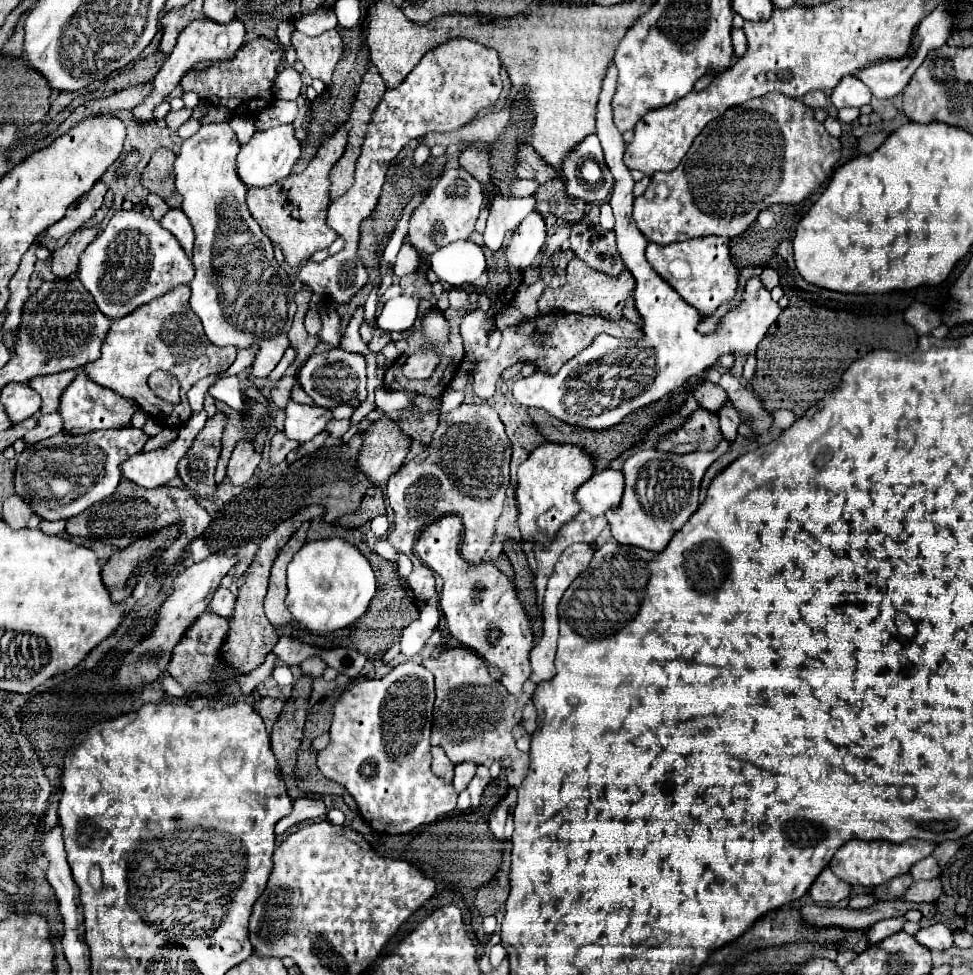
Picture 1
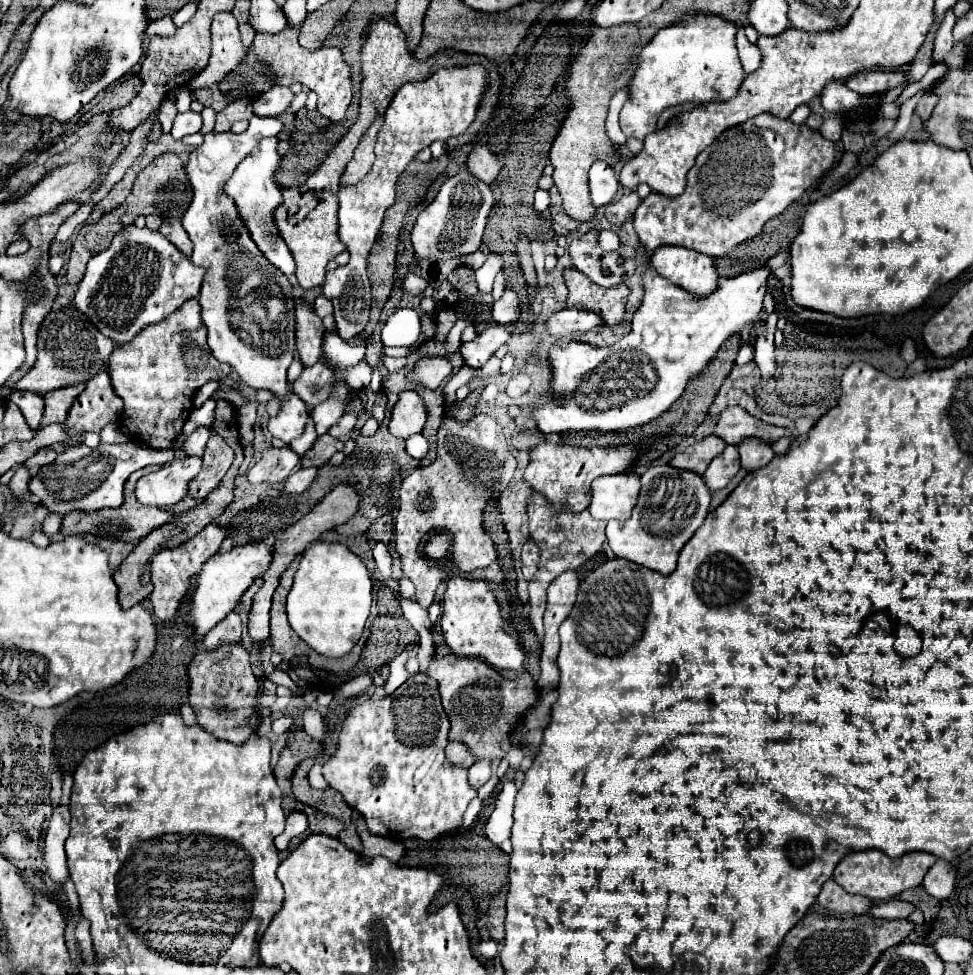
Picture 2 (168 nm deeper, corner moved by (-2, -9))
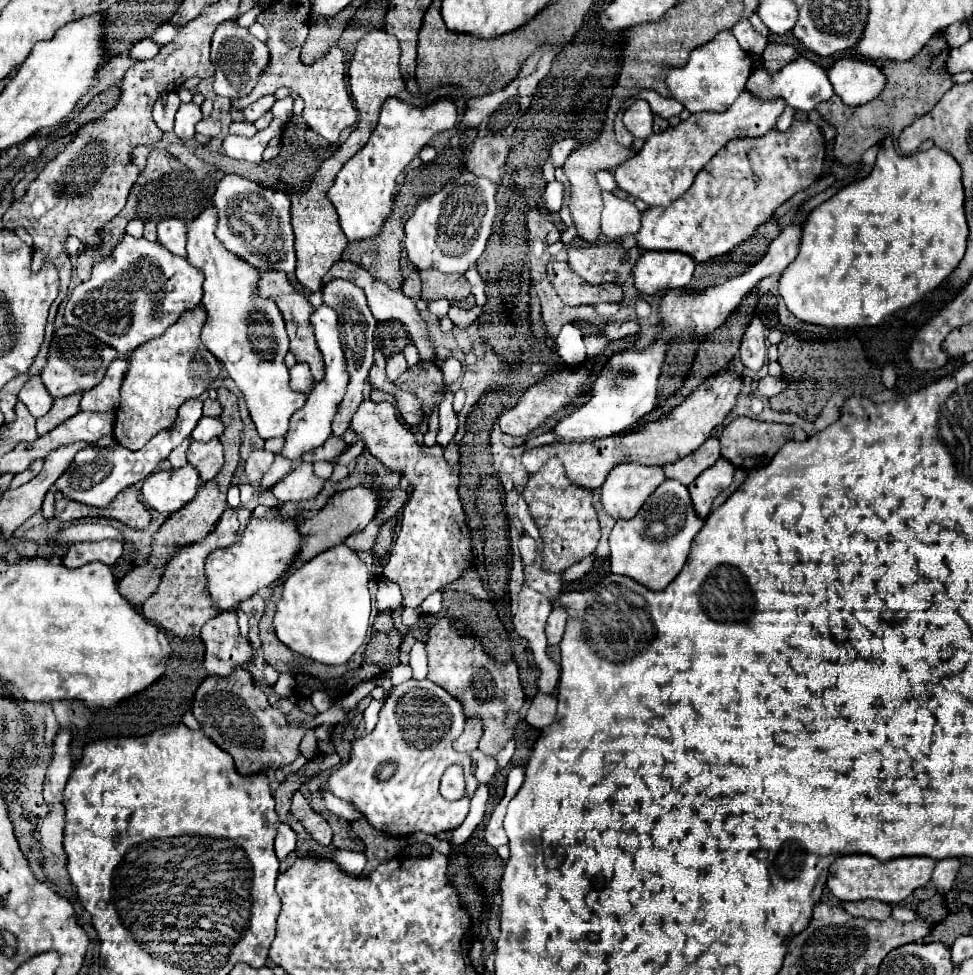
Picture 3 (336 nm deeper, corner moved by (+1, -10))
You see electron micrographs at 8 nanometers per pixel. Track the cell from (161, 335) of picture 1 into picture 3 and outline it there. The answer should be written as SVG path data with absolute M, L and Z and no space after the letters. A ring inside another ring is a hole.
M194 307L180 315L180 319L164 331L164 335L150 339L144 347L136 347L128 357L128 371L120 387L120 405L116 409L114 439L132 451L144 447L154 435L172 427L178 407L196 395L202 395L212 381L218 379L222 363L202 345L200 331L206 321L206 311Z

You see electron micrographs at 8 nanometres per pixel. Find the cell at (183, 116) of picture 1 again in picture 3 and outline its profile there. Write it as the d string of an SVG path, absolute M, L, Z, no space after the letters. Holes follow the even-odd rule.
M182 103L178 113L176 113L176 123L174 123L174 133L180 137L180 139L190 139L194 137L194 127L196 123L202 119L202 113L200 113L200 107L194 105L194 103Z

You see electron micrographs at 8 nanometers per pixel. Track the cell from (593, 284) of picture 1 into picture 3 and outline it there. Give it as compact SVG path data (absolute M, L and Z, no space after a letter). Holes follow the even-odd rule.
M552 261L546 267L548 279L554 285L556 293L566 305L579 307L582 305L596 305L600 301L620 303L622 301L622 287L620 285L588 285L580 279L568 263Z

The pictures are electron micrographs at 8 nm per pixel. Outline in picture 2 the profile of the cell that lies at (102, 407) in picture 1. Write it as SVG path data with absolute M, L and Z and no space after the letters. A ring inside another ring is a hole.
M107 368L103 372L99 372L99 376L91 378L87 384L85 384L85 390L83 394L79 394L79 398L75 400L75 406L71 408L71 414L67 416L67 422L65 426L71 426L71 438L73 440L79 440L83 434L87 432L101 432L101 428L109 422L115 422L119 418L119 414L123 412L123 400L115 394L113 386L111 386L111 378L109 378L109 372Z

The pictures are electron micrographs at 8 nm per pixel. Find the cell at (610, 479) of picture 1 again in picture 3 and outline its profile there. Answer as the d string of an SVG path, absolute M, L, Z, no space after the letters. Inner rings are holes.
M636 463L616 465L602 485L600 501L614 519L632 519L648 495L666 479L662 467Z

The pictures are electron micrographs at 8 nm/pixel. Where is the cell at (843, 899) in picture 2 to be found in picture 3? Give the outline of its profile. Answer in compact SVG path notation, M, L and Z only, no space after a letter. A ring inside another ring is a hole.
M856 901L856 903L838 903L842 907L846 907L846 911L850 915L856 915L856 917L866 917L866 919L876 919L876 921L884 921L890 917L890 911L892 907L888 903L882 903L882 901Z

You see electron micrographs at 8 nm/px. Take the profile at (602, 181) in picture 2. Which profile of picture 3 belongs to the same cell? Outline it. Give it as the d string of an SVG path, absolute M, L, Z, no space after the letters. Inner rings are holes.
M596 171L596 183L602 191L614 191L616 189L616 181L608 171Z

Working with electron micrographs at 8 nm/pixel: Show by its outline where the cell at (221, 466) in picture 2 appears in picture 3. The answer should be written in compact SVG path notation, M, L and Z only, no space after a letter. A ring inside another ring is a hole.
M210 439L208 443L192 441L188 449L188 463L198 469L202 483L214 479L224 465L222 443L218 439Z

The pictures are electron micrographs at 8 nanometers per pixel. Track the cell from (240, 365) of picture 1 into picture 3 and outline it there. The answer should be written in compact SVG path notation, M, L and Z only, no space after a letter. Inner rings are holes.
M200 397L188 399L188 403L184 403L180 407L176 423L168 431L162 431L160 435L156 435L156 439L150 439L150 443L146 447L142 447L140 451L128 451L126 447L120 447L118 443L114 443L110 447L92 445L92 447L82 449L76 455L76 459L70 463L70 467L56 479L54 489L60 491L68 499L76 499L78 503L84 503L90 507L108 507L108 503L112 503L112 499L122 489L136 485L138 481L152 475L156 471L156 467L168 459L170 451L174 447L178 447L186 437L190 437L190 431L202 417L202 405L204 403Z

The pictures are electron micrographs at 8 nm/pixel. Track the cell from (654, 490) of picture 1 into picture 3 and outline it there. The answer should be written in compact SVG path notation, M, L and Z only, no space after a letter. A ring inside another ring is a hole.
M666 479L650 497L648 503L644 503L644 507L638 511L638 515L634 515L630 521L616 521L614 529L610 531L610 565L612 565L612 573L618 575L626 575L636 579L638 583L660 591L664 589L682 569L682 565L686 563L686 557L690 553L690 543L694 539L694 535L702 529L704 519L700 519L692 507L692 497L688 495L688 487L682 483L676 483L674 479Z

